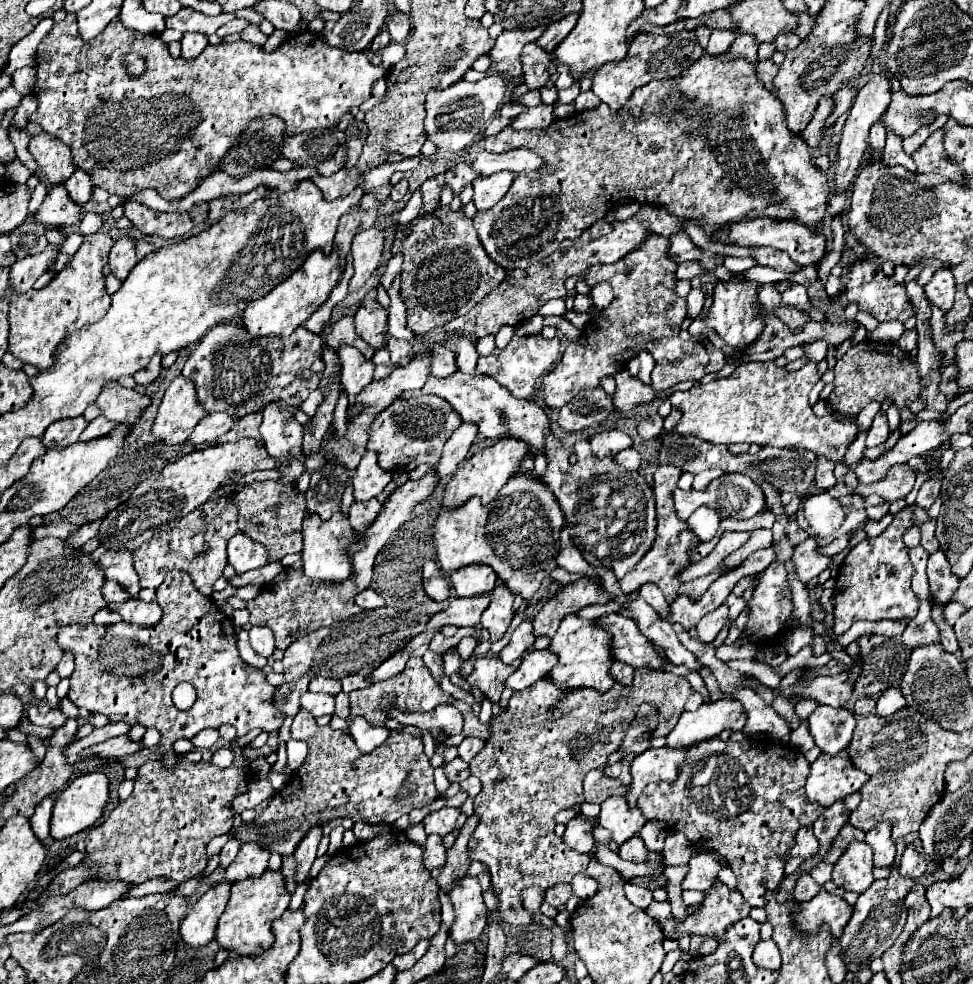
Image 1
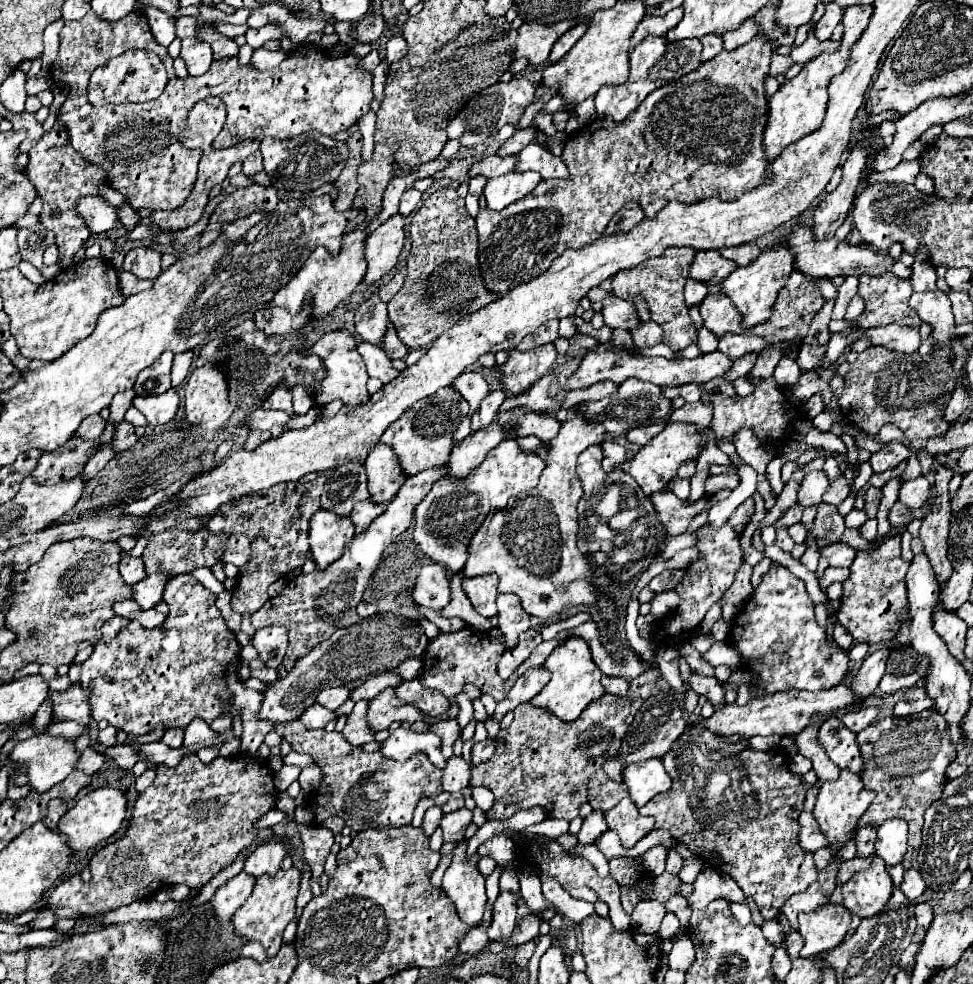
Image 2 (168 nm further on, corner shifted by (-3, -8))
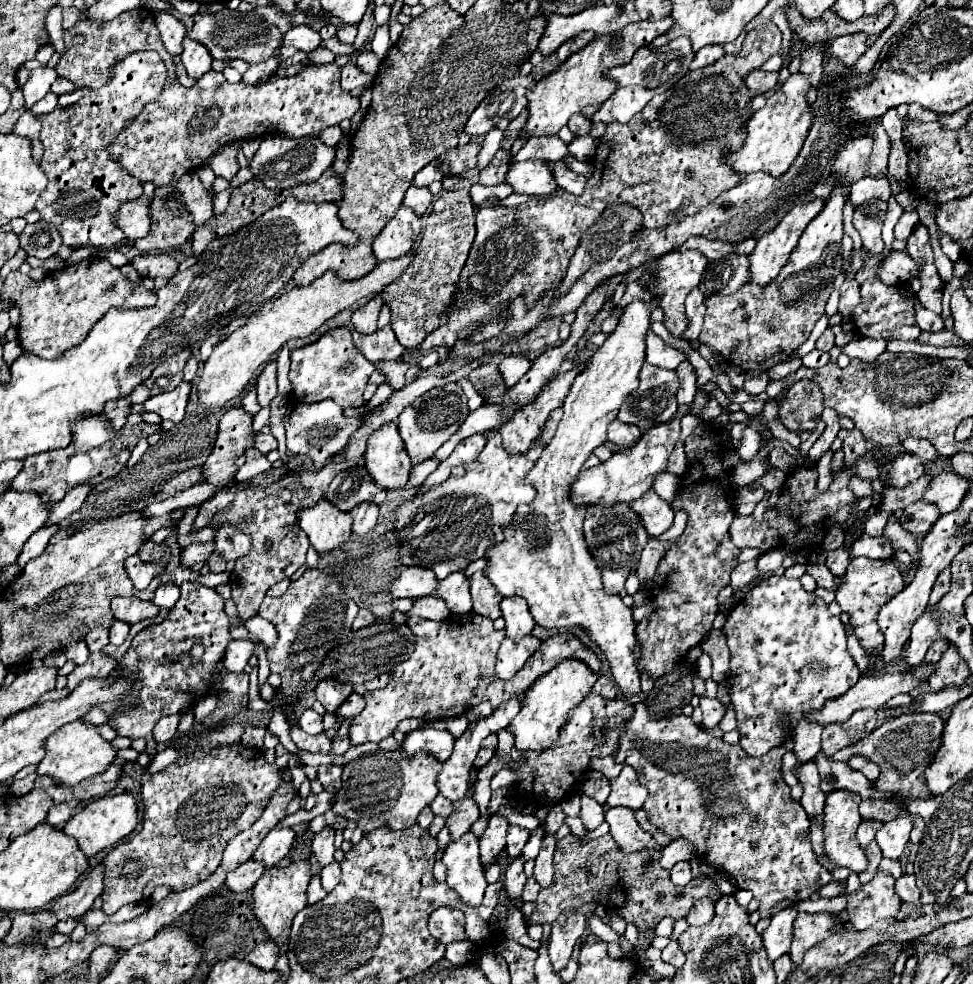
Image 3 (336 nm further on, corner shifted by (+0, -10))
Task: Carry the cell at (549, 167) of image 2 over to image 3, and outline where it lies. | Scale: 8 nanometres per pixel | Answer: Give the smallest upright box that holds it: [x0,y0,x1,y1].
[551,162,587,196]

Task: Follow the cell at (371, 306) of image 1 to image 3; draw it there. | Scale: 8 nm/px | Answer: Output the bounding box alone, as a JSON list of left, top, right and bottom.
[351,294,383,334]

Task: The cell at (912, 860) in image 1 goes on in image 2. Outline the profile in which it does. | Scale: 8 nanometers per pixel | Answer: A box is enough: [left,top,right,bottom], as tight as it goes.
[900,868,926,902]

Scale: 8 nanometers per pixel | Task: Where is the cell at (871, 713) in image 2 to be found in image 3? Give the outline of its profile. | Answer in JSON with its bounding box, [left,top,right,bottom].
[821,708,877,756]

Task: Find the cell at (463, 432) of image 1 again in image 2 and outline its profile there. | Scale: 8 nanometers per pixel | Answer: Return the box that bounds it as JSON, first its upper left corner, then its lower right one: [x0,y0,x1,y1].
[480,388,506,428]

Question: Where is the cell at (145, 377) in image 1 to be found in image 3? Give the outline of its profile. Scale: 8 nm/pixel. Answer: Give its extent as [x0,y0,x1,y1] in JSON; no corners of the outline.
[143,348,191,396]

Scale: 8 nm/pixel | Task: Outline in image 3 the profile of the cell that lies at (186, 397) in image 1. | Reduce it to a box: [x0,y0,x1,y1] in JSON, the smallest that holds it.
[199,248,415,410]

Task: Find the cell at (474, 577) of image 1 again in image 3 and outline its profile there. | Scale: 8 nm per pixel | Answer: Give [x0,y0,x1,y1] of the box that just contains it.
[471,570,503,620]

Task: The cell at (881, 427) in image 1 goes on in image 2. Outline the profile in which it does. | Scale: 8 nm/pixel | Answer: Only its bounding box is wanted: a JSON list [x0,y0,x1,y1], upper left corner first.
[870,442,910,472]

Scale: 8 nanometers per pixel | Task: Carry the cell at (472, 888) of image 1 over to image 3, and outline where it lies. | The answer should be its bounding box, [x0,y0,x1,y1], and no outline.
[443,832,487,906]

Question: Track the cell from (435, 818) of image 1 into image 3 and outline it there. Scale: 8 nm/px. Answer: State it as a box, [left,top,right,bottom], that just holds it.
[447,798,479,840]

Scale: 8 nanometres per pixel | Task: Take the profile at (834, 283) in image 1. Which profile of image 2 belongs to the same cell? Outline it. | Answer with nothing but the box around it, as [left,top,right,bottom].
[832,276,858,319]

